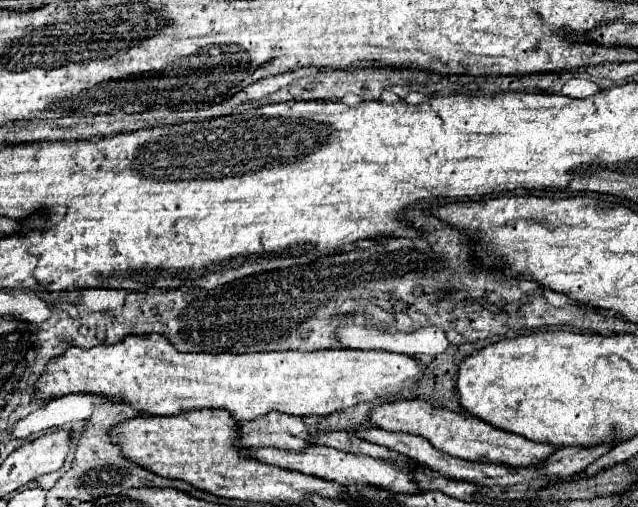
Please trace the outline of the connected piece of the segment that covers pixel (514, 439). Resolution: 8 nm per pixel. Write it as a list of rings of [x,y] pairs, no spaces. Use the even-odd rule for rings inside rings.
[[[396,400],[396,402],[382,404],[372,410],[370,420],[382,430],[408,432],[408,434],[422,436],[434,448],[438,448],[440,452],[448,456],[476,460],[476,462],[500,462],[508,466],[528,466],[528,464],[536,464],[538,460],[544,460],[556,450],[556,446],[552,444],[530,442],[524,436],[508,434],[478,418],[464,418],[456,412],[450,412],[448,408],[438,408],[424,400]]]

